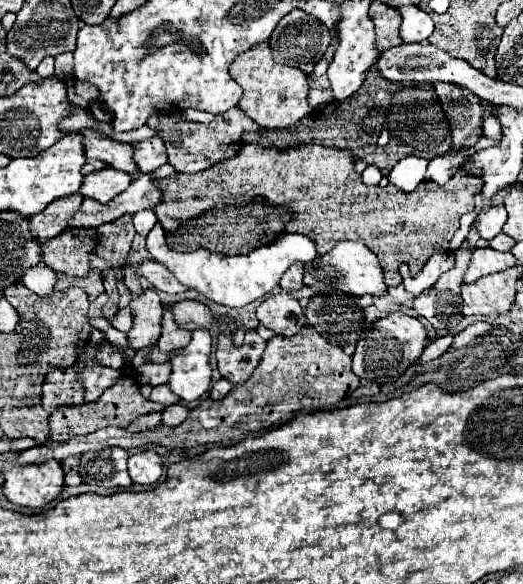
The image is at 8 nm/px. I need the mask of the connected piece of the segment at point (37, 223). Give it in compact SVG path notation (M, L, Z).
M78 194L50 202L40 214L34 214L30 218L34 238L38 242L44 242L48 238L62 234L68 228L68 222L74 218L74 214L80 210L80 204L82 198Z

